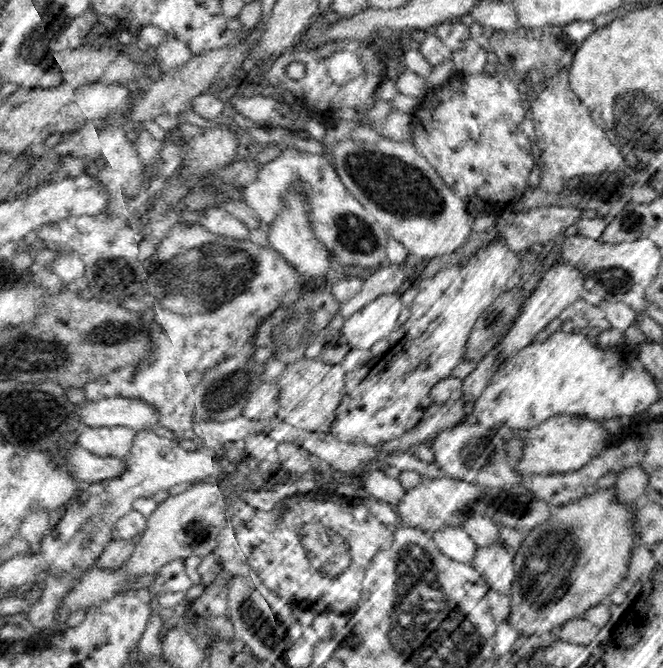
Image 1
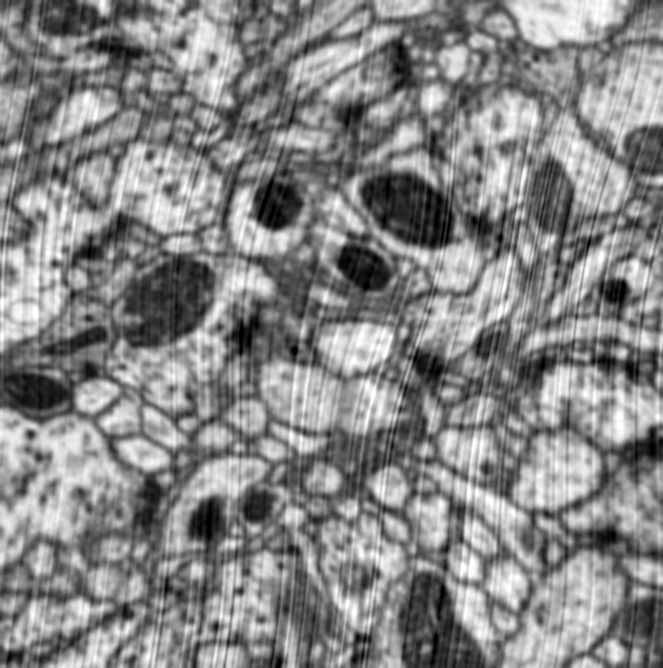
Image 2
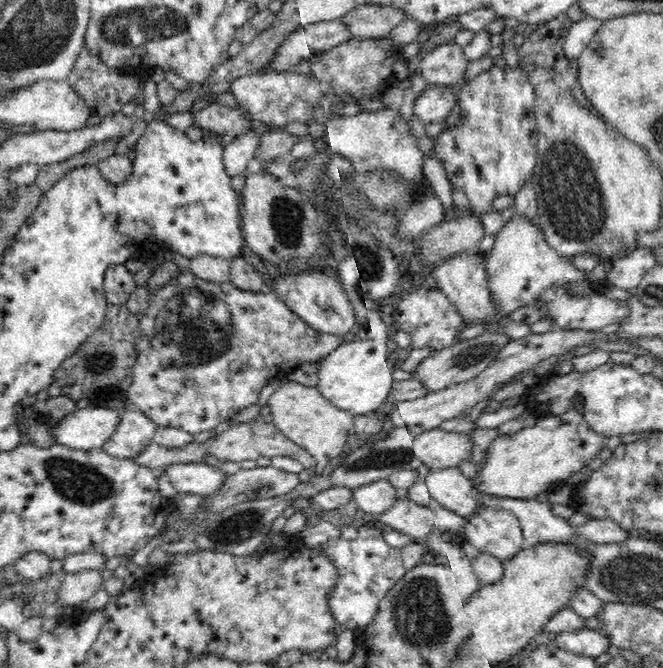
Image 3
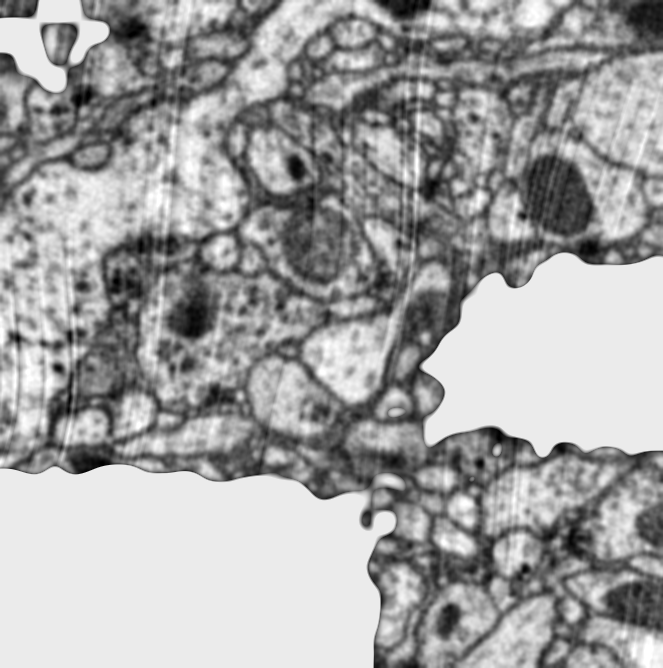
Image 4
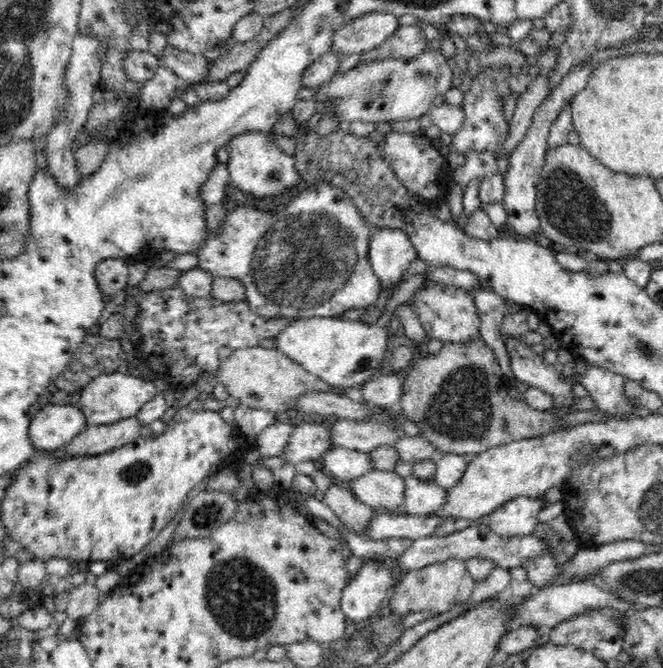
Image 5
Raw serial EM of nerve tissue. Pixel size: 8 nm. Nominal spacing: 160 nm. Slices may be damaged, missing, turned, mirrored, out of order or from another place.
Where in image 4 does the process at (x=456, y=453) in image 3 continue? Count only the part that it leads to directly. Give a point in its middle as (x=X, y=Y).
(x=438, y=477)

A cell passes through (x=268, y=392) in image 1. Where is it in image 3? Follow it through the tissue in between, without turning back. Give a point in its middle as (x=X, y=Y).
(x=243, y=442)

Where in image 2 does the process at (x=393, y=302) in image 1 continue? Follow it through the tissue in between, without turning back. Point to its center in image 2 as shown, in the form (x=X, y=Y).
(x=353, y=347)

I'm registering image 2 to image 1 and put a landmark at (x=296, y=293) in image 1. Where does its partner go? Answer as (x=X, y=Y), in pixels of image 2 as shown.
(x=265, y=296)

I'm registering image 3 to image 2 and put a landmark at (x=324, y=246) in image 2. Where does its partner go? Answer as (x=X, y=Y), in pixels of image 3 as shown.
(x=328, y=270)

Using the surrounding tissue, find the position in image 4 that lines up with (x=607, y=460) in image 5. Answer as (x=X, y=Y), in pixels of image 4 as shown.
(x=605, y=486)

